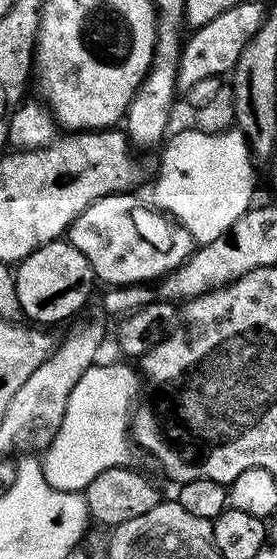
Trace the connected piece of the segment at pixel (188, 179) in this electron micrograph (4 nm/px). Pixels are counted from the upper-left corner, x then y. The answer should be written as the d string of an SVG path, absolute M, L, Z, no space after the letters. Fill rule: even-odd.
M197 130L189 131L178 132L165 141L161 149L162 169L159 170L158 181L154 184L152 200L155 205L160 206L161 211L172 213L174 219L194 235L199 245L204 245L220 238L220 234L224 234L245 212L250 211L250 199L254 196L256 161L250 155L250 147L242 132L231 130L220 134L204 134ZM169 180L175 180L175 184L166 188ZM202 180L210 180L210 208L174 210L174 204L186 204L189 200L196 199L198 192L205 190L206 184Z

